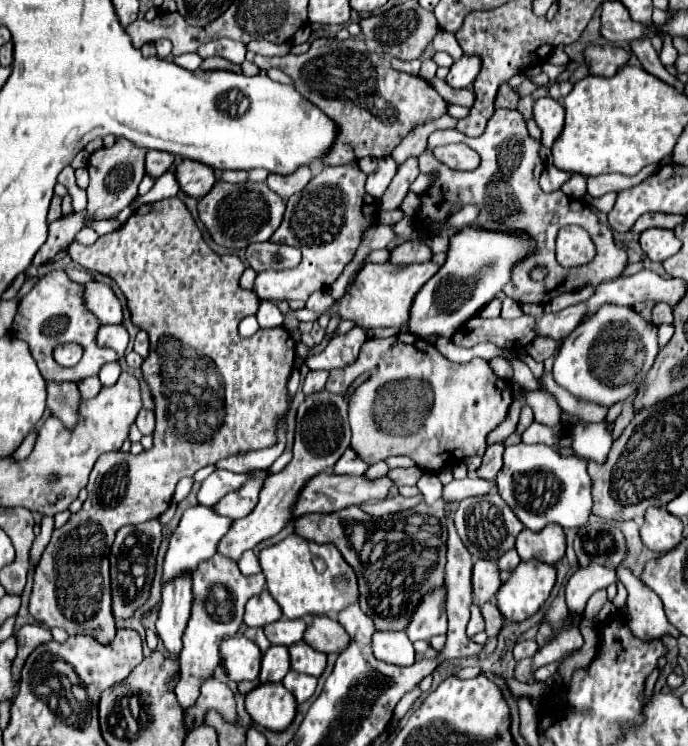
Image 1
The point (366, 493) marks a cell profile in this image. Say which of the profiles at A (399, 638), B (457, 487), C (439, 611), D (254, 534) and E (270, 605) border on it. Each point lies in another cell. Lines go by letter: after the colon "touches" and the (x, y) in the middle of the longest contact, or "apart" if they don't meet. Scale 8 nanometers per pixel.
A: apart
B: apart
C: apart
D: touches (303, 487)
E: apart

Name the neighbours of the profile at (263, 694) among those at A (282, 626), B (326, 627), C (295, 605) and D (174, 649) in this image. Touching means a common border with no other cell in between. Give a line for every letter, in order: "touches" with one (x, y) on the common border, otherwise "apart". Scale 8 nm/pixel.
A: apart
B: apart
C: apart
D: apart

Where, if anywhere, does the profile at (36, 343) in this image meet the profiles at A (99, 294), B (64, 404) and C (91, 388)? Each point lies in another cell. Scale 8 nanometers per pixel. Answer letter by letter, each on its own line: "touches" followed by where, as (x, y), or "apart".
A: touches (89, 309)
B: touches (62, 381)
C: touches (87, 377)

